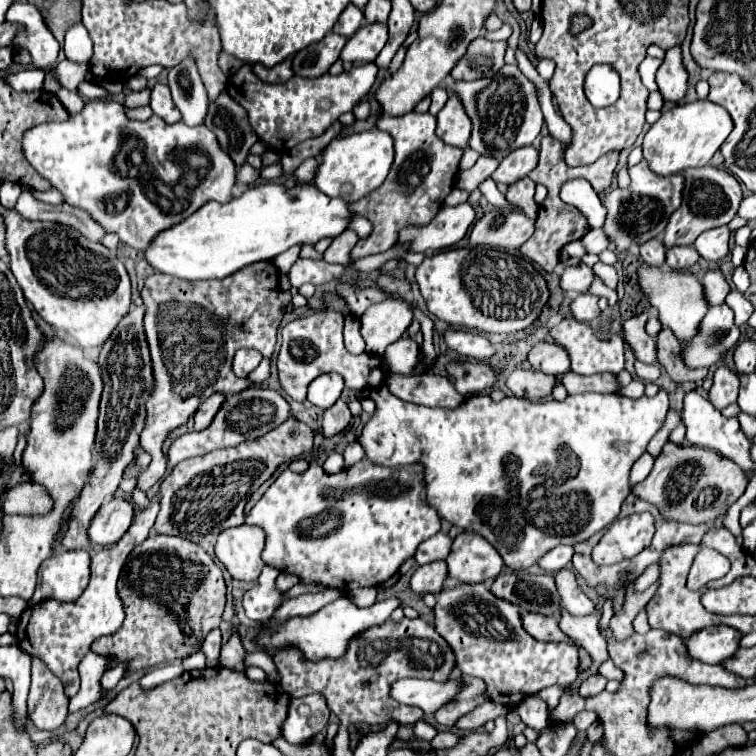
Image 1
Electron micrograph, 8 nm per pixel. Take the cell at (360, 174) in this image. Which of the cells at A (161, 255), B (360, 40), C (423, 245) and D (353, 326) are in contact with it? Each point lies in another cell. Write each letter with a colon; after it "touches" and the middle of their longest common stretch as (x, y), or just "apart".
A: touches (329, 195)
B: apart
C: apart
D: apart

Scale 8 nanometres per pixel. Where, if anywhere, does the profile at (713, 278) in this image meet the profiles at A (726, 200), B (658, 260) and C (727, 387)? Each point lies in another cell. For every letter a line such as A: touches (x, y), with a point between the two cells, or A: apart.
A: apart
B: apart
C: apart

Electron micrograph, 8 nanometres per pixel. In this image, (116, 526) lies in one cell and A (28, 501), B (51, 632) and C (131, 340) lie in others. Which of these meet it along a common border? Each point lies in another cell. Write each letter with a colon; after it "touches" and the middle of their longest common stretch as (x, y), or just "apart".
A: apart
B: touches (123, 533)
C: touches (92, 518)

